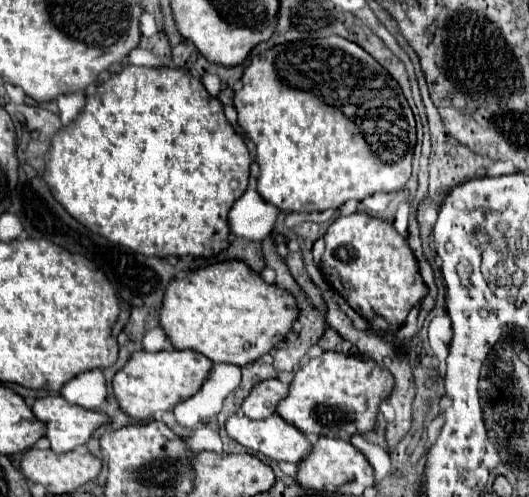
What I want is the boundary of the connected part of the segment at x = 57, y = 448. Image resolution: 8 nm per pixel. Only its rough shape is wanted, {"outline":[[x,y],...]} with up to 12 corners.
{"outline":[[60,394],[38,398],[32,412],[46,424],[54,452],[86,444],[108,420],[68,404]]}

